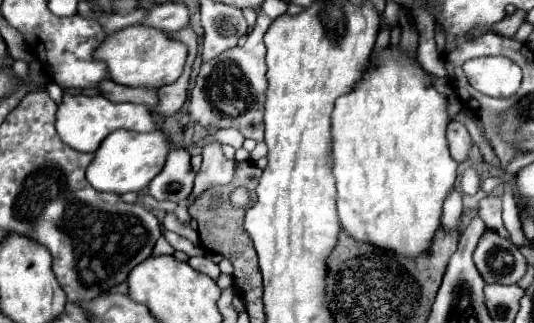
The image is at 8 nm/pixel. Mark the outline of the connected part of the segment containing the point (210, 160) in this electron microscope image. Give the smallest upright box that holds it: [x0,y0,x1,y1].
[194,141,236,197]

